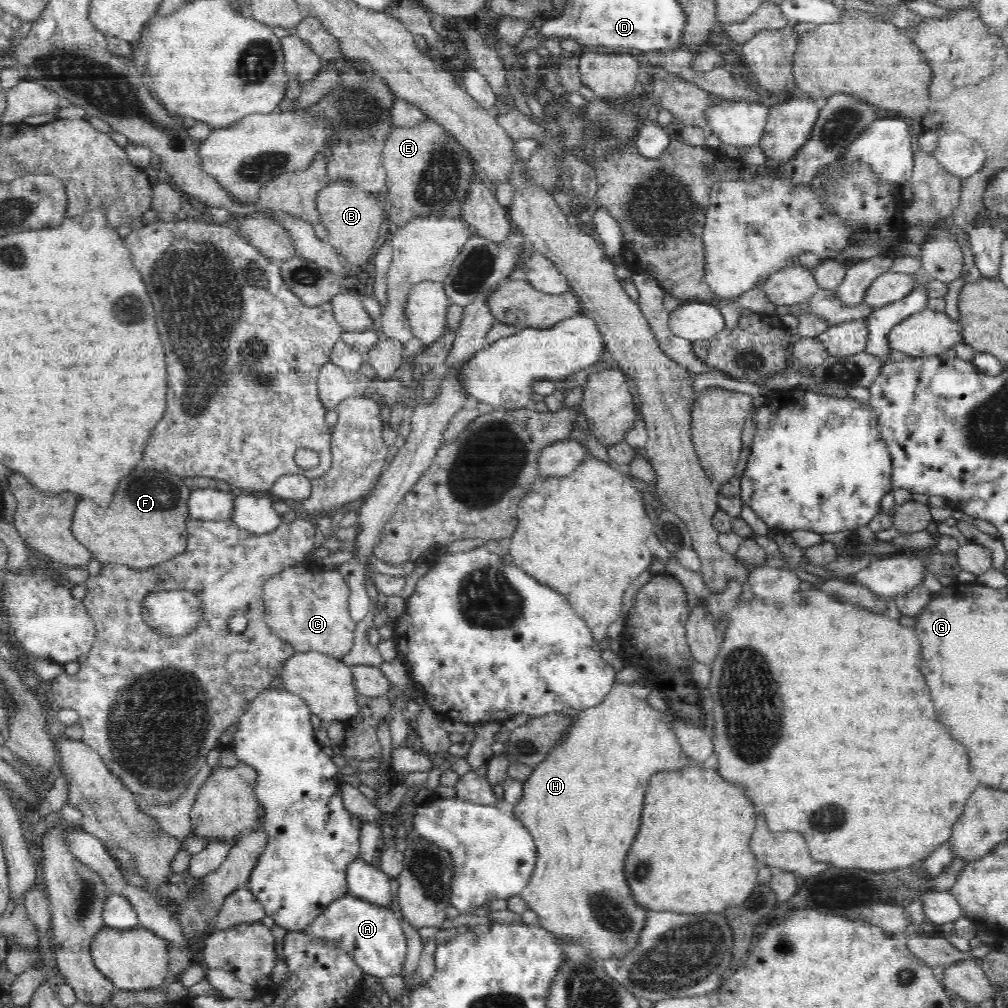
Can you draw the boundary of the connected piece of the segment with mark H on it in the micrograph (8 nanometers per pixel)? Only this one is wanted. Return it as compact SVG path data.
M636 680L633 684L614 682L610 692L600 704L582 709L575 716L574 724L568 728L567 732L564 732L563 741L550 750L550 754L538 763L532 770L532 774L526 778L526 781L523 781L524 792L522 798L518 804L511 807L516 819L520 819L532 833L537 852L536 866L534 872L532 872L532 878L521 890L521 898L525 900L532 912L536 912L537 923L542 928L553 932L566 943L584 946L594 962L603 962L618 956L623 958L628 952L634 951L639 944L640 932L646 924L646 912L648 910L638 905L634 901L634 897L630 896L630 888L628 888L628 882L626 882L626 876L624 876L624 858L626 858L626 854L628 854L628 850L630 850L632 842L638 834L638 828L640 828L640 818L642 818L642 808L644 808L644 792L648 788L650 776L656 774L656 772L684 770L684 768L688 768L690 762L690 758L681 751L680 741L678 741L673 729L673 724L677 720L676 716L669 710L669 707L664 712L660 712L647 703L647 696L652 691L653 687L649 681Z

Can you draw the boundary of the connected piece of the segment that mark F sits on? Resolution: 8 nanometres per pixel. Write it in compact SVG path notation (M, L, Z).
M136 468L128 478L122 478L112 504L104 510L92 500L80 498L76 504L71 530L76 540L92 551L94 559L103 564L126 565L132 569L148 569L184 552L187 547L186 524L189 519L188 502L193 492L183 478L172 476L168 471Z

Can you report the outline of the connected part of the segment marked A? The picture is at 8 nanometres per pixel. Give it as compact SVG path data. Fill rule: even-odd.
M350 894L328 904L324 912L320 912L320 916L316 916L302 933L310 935L313 940L335 944L339 950L351 954L366 976L382 980L399 976L407 958L407 939L396 914L388 907L372 904Z

